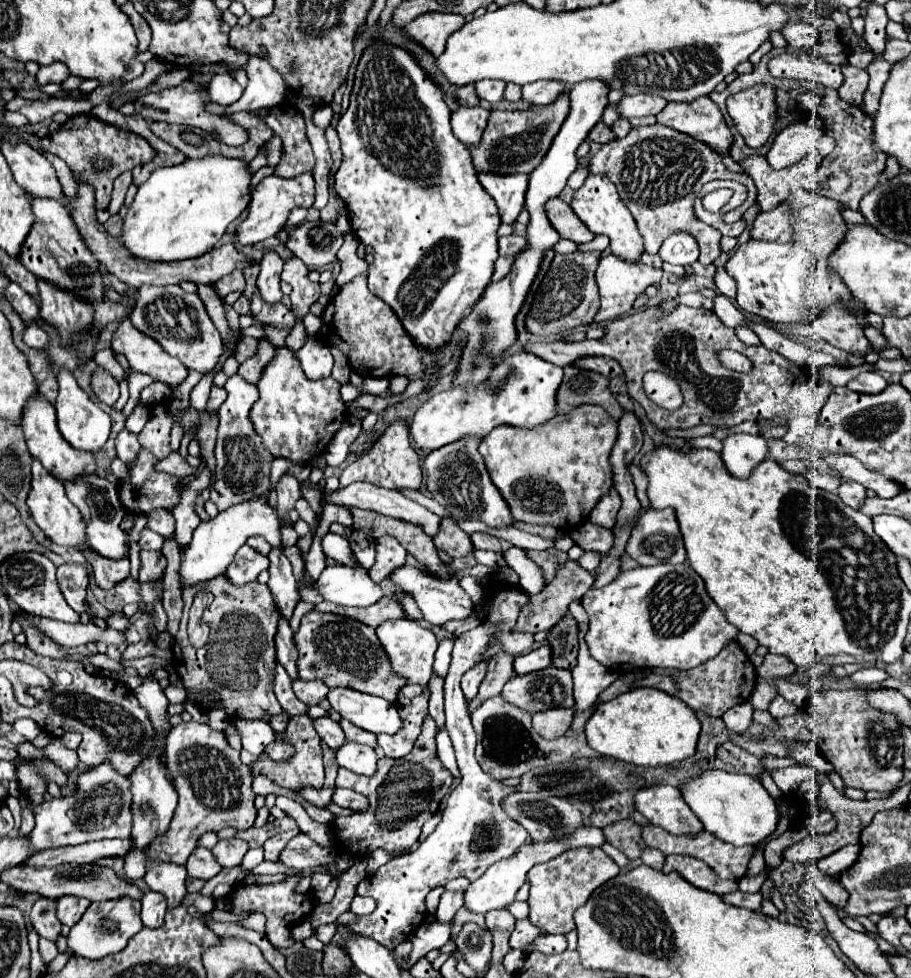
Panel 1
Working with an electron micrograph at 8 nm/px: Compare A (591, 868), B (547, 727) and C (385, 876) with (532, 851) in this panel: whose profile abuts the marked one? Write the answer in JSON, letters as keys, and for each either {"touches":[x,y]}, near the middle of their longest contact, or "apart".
{"A":{"touches":[560,854]},"B":"apart","C":{"touches":[501,860]}}

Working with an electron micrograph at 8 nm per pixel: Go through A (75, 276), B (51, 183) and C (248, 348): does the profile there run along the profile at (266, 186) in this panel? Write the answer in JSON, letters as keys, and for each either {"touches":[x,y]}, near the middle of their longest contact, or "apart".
{"A":"apart","B":"apart","C":"apart"}

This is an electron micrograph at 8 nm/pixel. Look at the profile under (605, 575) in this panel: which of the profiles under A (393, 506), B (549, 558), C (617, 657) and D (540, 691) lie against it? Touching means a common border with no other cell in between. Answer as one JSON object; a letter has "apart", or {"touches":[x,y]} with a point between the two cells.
{"A":"apart","B":"apart","C":{"touches":[607,584]},"D":"apart"}

